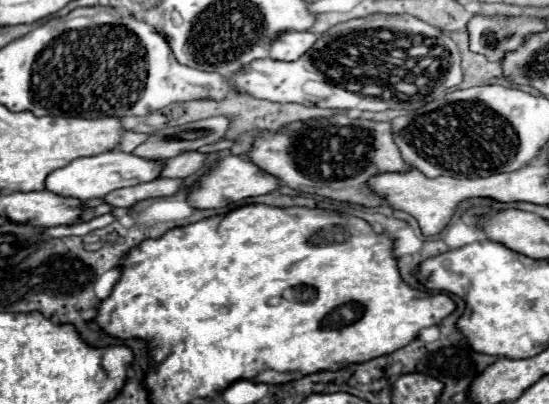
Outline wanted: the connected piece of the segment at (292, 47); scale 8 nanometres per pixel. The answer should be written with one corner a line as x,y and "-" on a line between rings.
297,31
279,33
277,39
273,39
273,43
271,43
269,57
277,59
277,61
299,59
309,47
313,47
315,41
317,41
317,35
313,35
309,31
303,31
303,33
297,33

